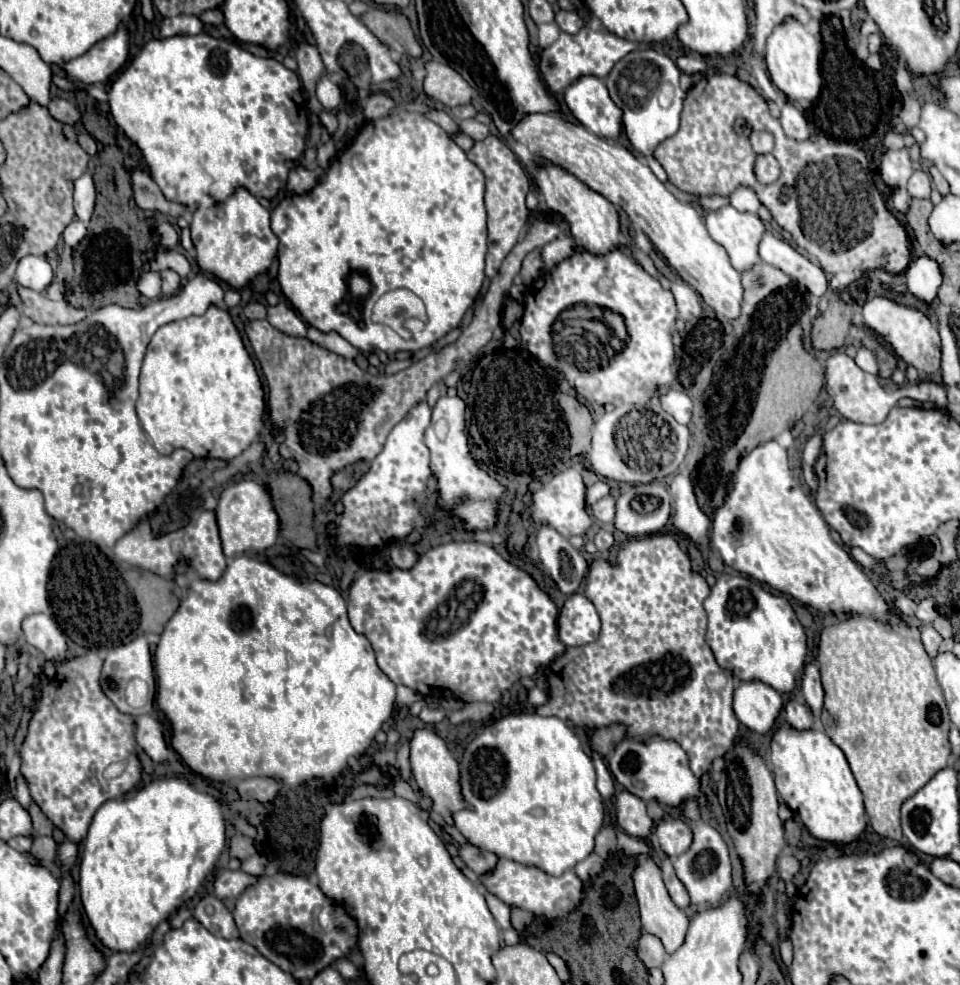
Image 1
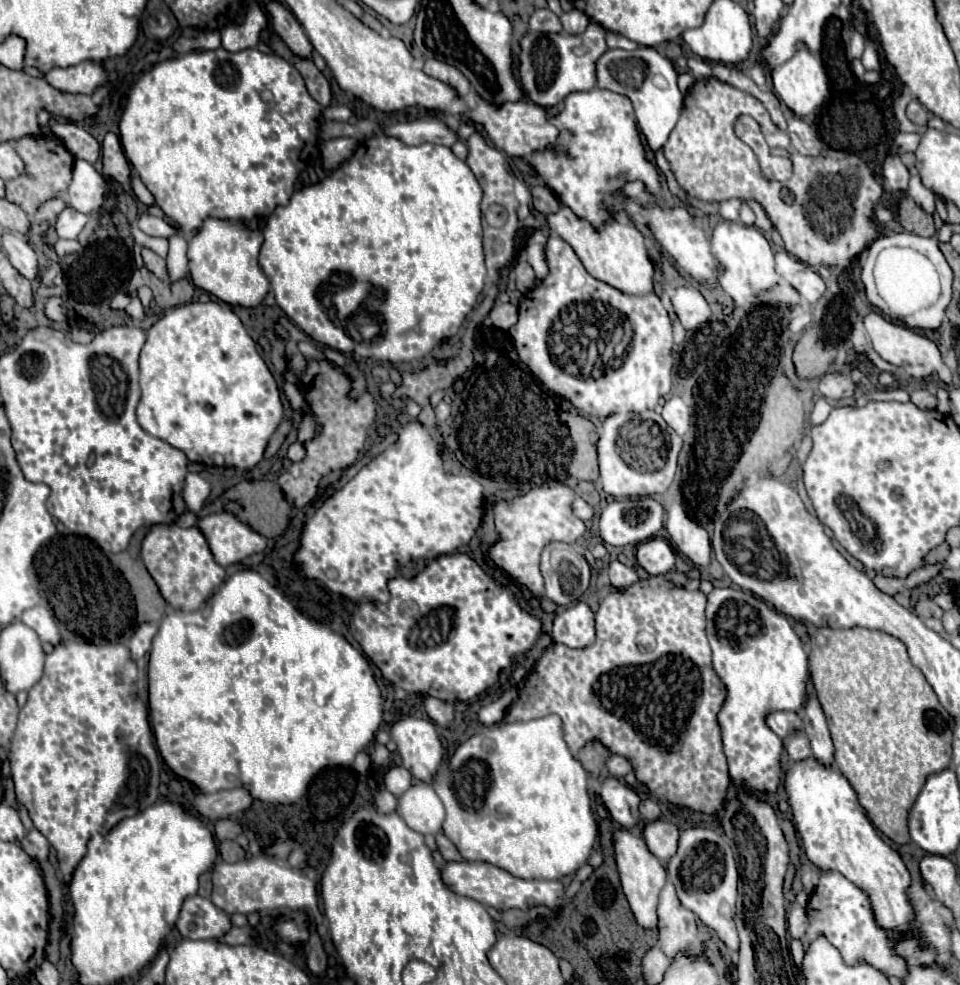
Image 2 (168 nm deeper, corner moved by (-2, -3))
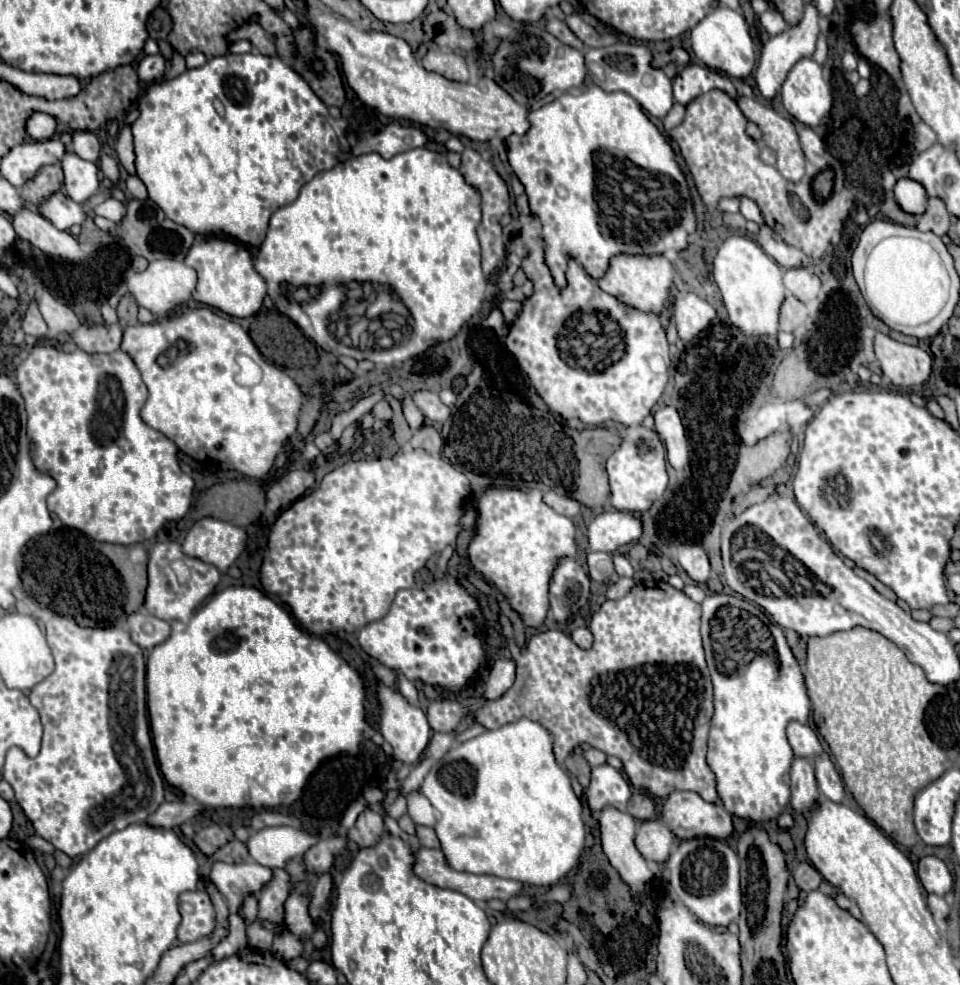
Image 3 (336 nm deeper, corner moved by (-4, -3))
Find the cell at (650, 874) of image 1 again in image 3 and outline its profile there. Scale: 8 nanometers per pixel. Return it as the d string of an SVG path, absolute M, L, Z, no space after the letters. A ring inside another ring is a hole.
M603 807L599 813L599 829L601 847L609 863L619 871L621 879L629 883L633 895L641 895L645 883L653 879L653 873L633 843L635 819L615 807Z

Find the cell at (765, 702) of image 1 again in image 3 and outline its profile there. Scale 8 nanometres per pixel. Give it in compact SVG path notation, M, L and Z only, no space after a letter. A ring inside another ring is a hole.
M789 723L787 737L789 737L791 749L795 751L797 757L815 759L815 757L819 757L823 753L823 745L821 745L819 737L809 729L809 725Z

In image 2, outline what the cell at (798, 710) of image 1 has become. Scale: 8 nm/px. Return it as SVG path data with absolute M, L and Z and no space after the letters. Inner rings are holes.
M795 731L789 737L787 753L789 753L789 759L791 761L799 761L799 759L811 757L811 745L809 745L809 739L807 739L807 735L803 731Z

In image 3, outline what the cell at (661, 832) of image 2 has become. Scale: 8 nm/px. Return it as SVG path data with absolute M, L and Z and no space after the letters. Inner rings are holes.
M659 819L641 821L641 825L635 833L635 845L637 845L639 853L645 859L655 861L655 863L667 861L671 843L673 843L673 835Z

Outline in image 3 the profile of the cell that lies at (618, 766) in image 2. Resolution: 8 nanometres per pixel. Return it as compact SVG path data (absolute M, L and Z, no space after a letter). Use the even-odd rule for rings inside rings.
M587 749L587 751L583 751L583 757L587 759L587 763L591 765L591 767L597 767L597 765L601 765L601 763L605 763L605 753L603 751L599 751L599 749Z

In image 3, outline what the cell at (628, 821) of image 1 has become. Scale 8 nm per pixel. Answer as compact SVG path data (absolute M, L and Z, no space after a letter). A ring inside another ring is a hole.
M603 763L591 769L591 783L585 789L585 799L591 813L599 813L607 805L625 811L629 797L631 797L631 787L615 767Z

